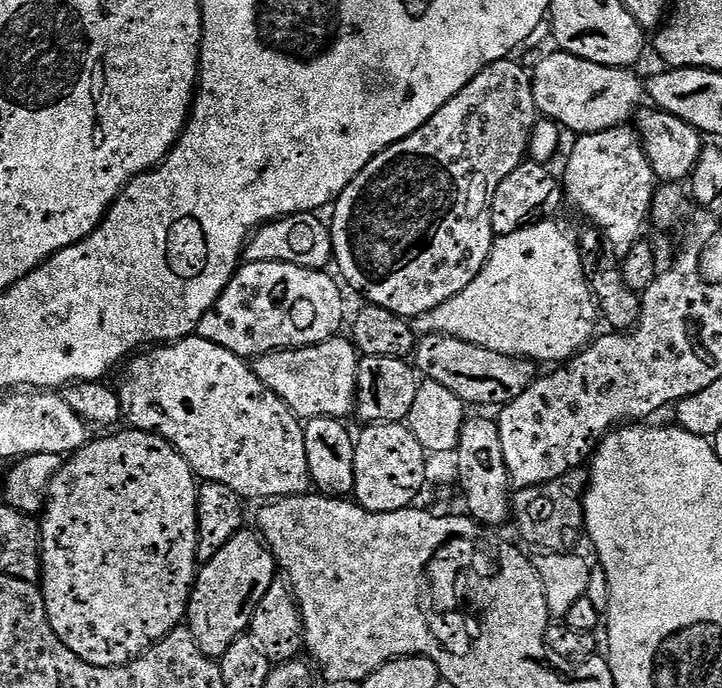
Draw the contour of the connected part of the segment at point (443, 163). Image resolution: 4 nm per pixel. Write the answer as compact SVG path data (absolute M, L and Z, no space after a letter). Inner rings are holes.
M516 58L499 60L483 68L466 87L458 90L458 94L454 94L454 98L450 98L450 102L446 102L446 106L442 106L442 110L438 110L438 114L434 114L434 118L430 118L421 128L414 130L414 134L402 138L397 144L390 145L385 152L378 153L360 171L358 178L354 178L350 186L346 186L346 190L331 209L331 212L333 211L332 220L330 219L332 254L335 267L340 267L340 272L344 275L343 283L345 285L348 283L354 291L361 292L368 304L377 304L405 318L425 316L435 308L450 302L450 298L462 294L462 290L466 290L466 286L470 286L470 282L478 278L478 274L490 258L494 239L490 210L494 202L494 194L498 186L502 186L502 178L514 174L514 170L518 170L518 166L525 163L528 156L528 144L532 141L532 132L536 128L537 119L538 113L529 69L527 67L524 69Z

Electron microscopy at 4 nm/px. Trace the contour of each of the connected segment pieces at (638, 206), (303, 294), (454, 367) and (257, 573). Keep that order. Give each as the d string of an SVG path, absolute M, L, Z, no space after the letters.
M611 128L605 132L585 132L583 134L577 135L575 137L576 145L572 148L572 153L568 156L568 165L564 168L564 176L562 172L562 192L566 197L567 203L568 200L581 212L582 215L588 219L587 223L589 225L595 226L604 233L604 237L607 238L609 242L612 243L612 247L616 249L617 253L627 254L636 244L641 243L642 237L640 236L644 232L644 223L647 225L650 220L650 213L652 211L652 195L656 193L658 187L658 181L654 170L650 166L648 161L648 156L644 152L642 147L642 141L635 131L624 132L628 130L621 130L620 128Z
M254 262L237 267L218 302L200 320L195 335L245 358L330 340L341 331L344 296L340 293L341 285L328 275L327 271L315 272L282 262Z
M430 335L423 337L416 345L414 364L421 377L446 386L446 390L458 394L465 405L496 404L503 406L518 398L537 379L537 365L519 356L498 354L482 346L474 346L453 336Z
M241 530L237 536L230 538L214 558L210 558L196 573L196 585L192 588L192 596L188 600L188 614L186 626L194 634L194 642L198 642L198 650L210 659L219 661L230 646L240 636L245 635L252 627L252 619L262 602L266 598L266 590L278 579L278 565L271 548L255 531Z

